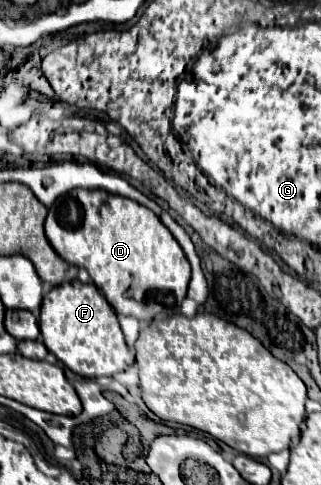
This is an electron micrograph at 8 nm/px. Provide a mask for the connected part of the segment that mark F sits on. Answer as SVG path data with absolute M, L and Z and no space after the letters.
M80 268L76 281L52 287L52 291L42 299L40 309L42 341L46 349L52 355L56 355L58 361L62 361L70 371L78 375L84 377L116 375L120 371L126 371L134 363L134 357L128 353L114 309L108 305L100 289L89 282L88 272Z

